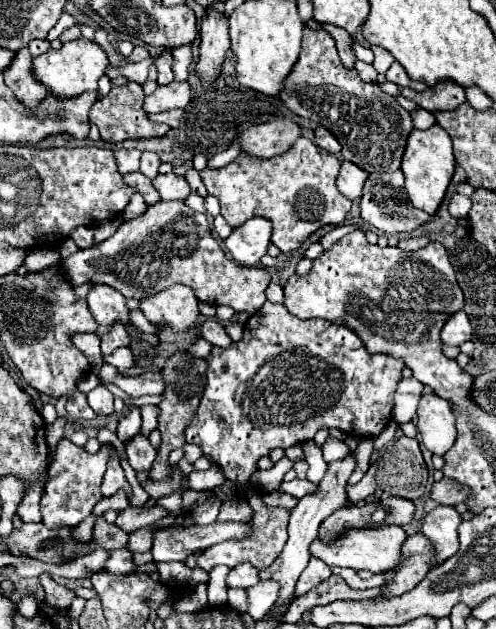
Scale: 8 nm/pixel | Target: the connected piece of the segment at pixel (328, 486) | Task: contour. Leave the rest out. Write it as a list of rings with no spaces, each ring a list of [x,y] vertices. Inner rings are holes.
[[[346,455],[340,461],[332,461],[328,463],[326,475],[322,477],[322,481],[316,485],[316,491],[310,495],[304,495],[302,499],[298,499],[298,505],[290,511],[290,521],[288,521],[288,543],[284,545],[282,553],[278,555],[278,559],[260,571],[260,579],[276,579],[280,583],[280,599],[278,603],[284,603],[286,599],[292,597],[294,593],[294,585],[298,575],[304,571],[304,567],[308,565],[310,559],[310,543],[318,537],[318,527],[320,523],[332,515],[332,511],[344,507],[348,503],[348,493],[346,493],[346,485],[348,485],[348,477],[354,473],[354,469],[358,467],[358,461],[354,455]]]

